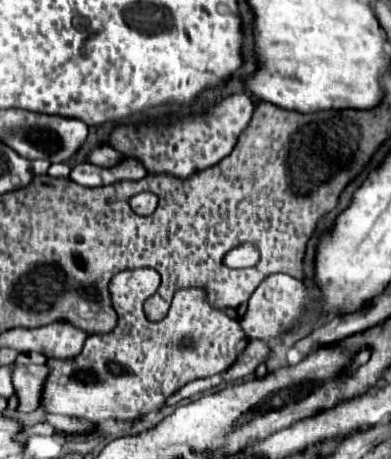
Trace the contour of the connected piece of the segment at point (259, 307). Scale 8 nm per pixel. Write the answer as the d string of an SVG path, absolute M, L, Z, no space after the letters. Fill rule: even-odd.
M270 274L270 278L262 280L258 290L252 294L252 298L248 300L248 310L238 322L248 338L278 338L306 314L306 306L308 292L300 280L286 274Z

